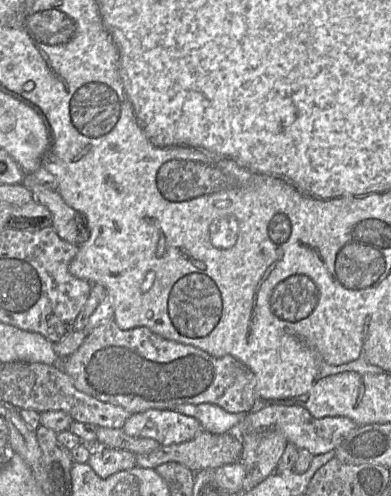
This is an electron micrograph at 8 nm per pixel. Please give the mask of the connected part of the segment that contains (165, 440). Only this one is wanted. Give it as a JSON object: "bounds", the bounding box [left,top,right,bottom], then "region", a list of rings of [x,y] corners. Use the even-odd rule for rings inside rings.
{"bounds":[122,409,203,446],"region":[[[149,409],[131,414],[122,430],[129,436],[151,438],[168,446],[192,440],[203,428],[197,419],[174,410]]]}

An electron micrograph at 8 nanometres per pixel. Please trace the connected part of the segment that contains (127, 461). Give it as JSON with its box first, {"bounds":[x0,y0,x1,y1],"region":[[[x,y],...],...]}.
{"bounds":[87,443,136,479],"region":[[[98,443],[88,445],[91,447],[91,455],[87,464],[102,479],[136,466],[136,455],[128,450],[101,446]]]}

